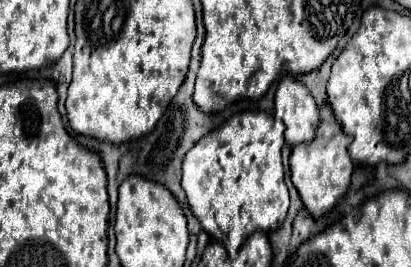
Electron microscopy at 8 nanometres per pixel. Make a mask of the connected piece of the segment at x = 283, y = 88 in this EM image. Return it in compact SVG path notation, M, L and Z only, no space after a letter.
M291 76L281 78L277 92L275 92L275 118L281 118L285 122L285 142L289 146L297 146L299 142L309 142L315 134L315 128L319 124L319 108L311 96L311 92Z

